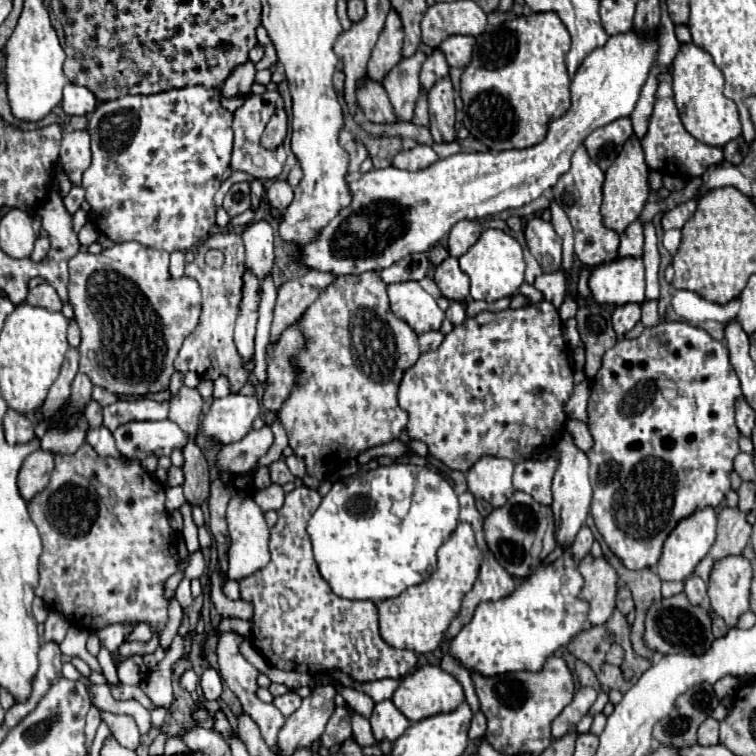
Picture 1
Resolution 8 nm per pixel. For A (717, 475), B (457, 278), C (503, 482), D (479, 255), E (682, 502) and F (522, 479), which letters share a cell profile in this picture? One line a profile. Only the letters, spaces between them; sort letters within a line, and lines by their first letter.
A E
B
C
D
F

